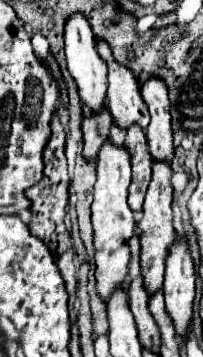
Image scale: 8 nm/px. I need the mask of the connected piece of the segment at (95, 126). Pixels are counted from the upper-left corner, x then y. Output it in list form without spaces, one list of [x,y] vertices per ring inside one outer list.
[[[105,108],[99,114],[89,114],[83,118],[83,136],[85,136],[85,160],[95,162],[97,160],[97,150],[109,140],[109,128],[113,124],[113,118],[109,110]]]

